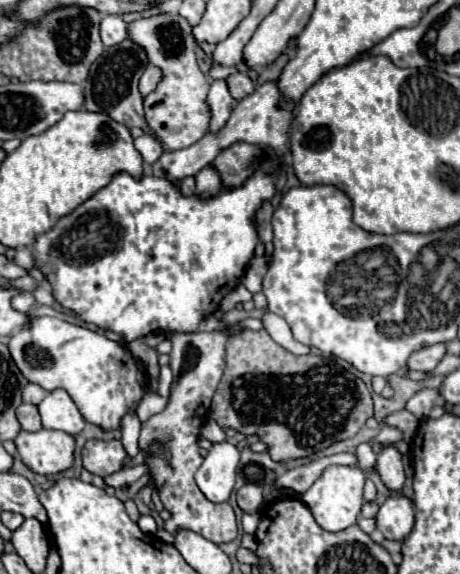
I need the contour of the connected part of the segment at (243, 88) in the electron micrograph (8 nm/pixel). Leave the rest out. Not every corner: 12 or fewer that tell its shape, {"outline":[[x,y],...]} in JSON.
{"outline":[[246,73],[226,77],[230,95],[238,101],[254,91]]}

